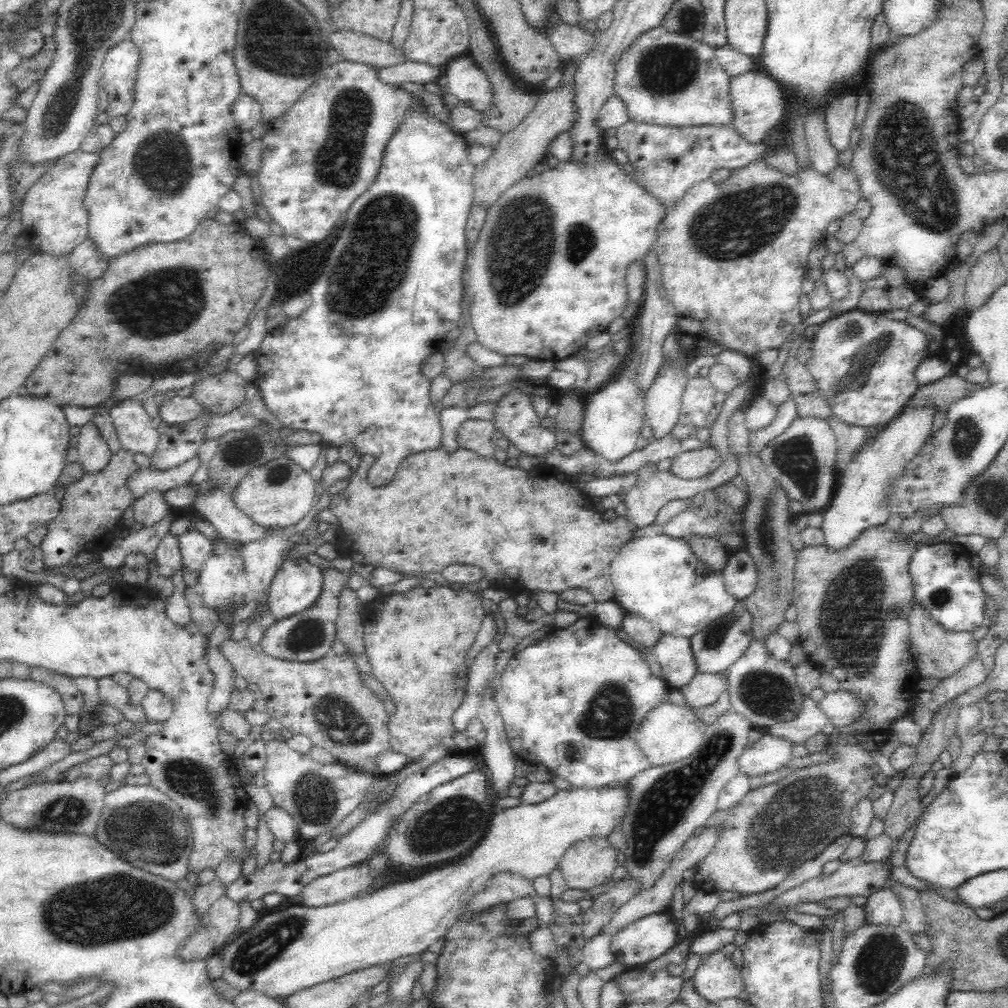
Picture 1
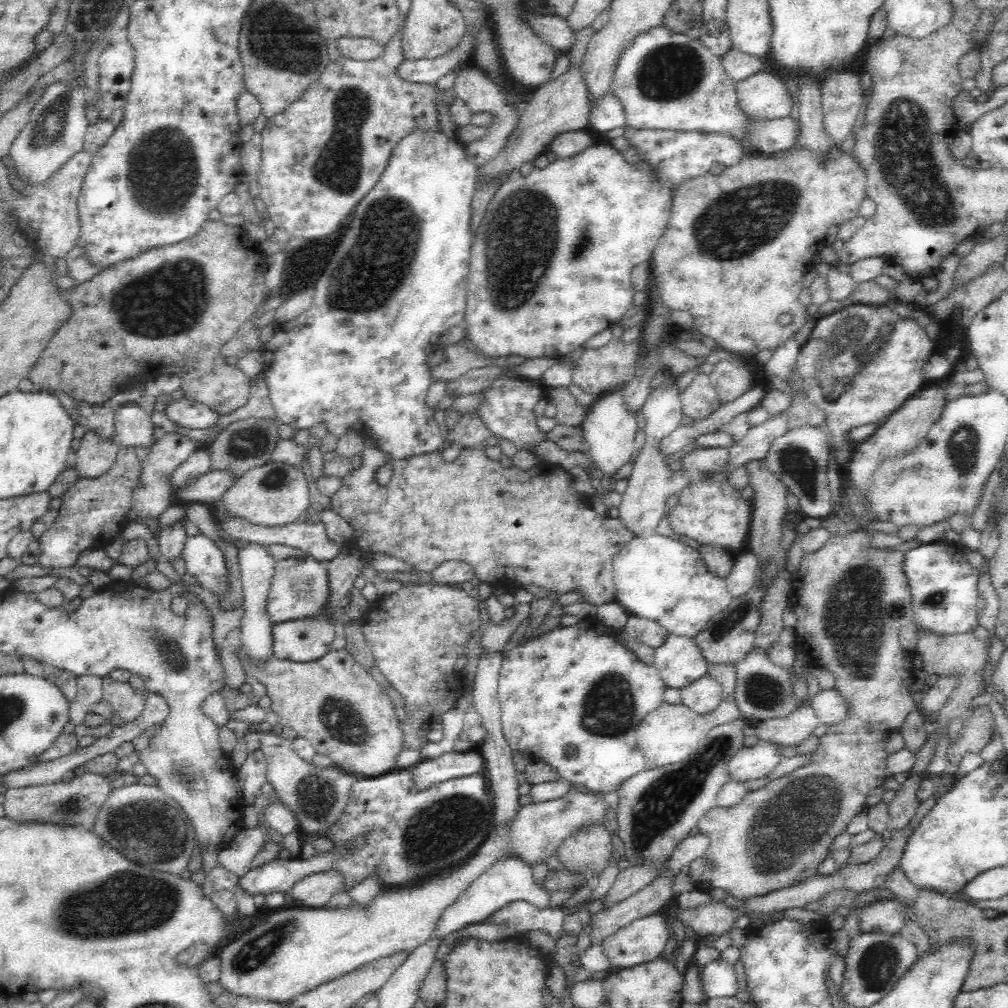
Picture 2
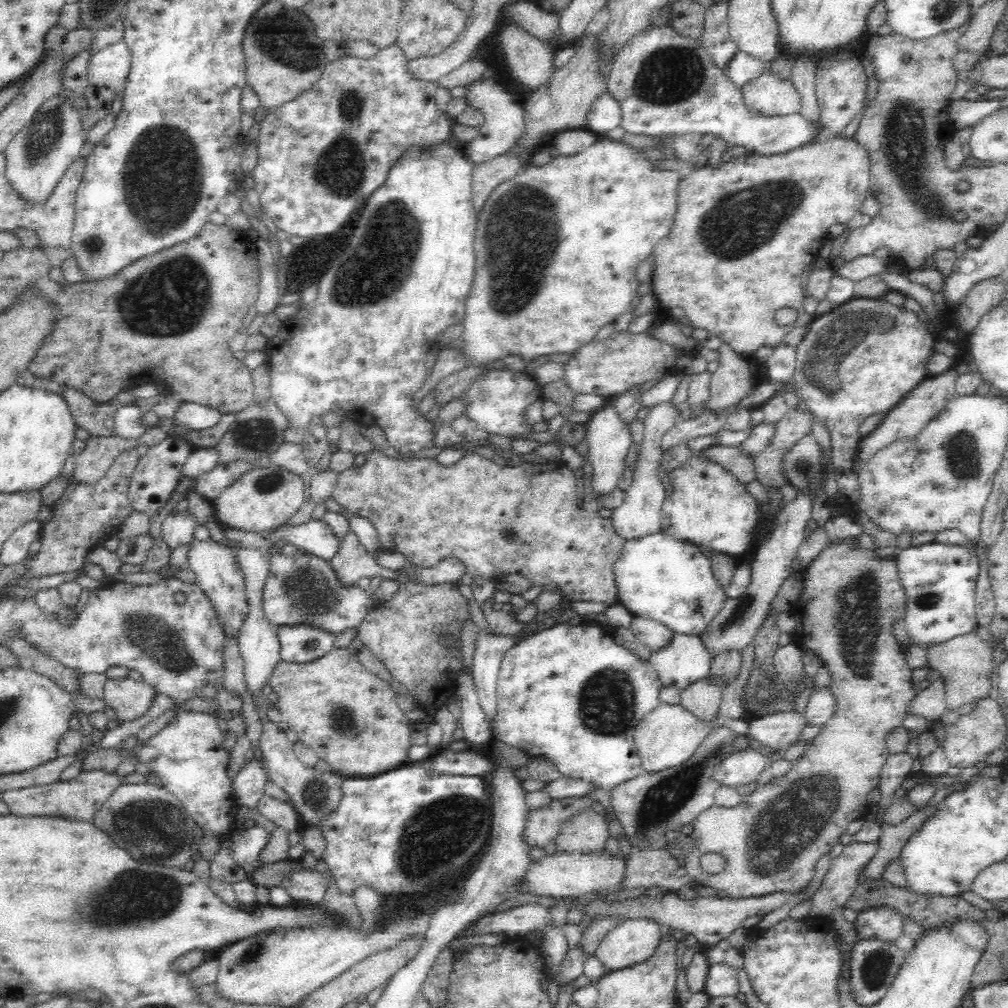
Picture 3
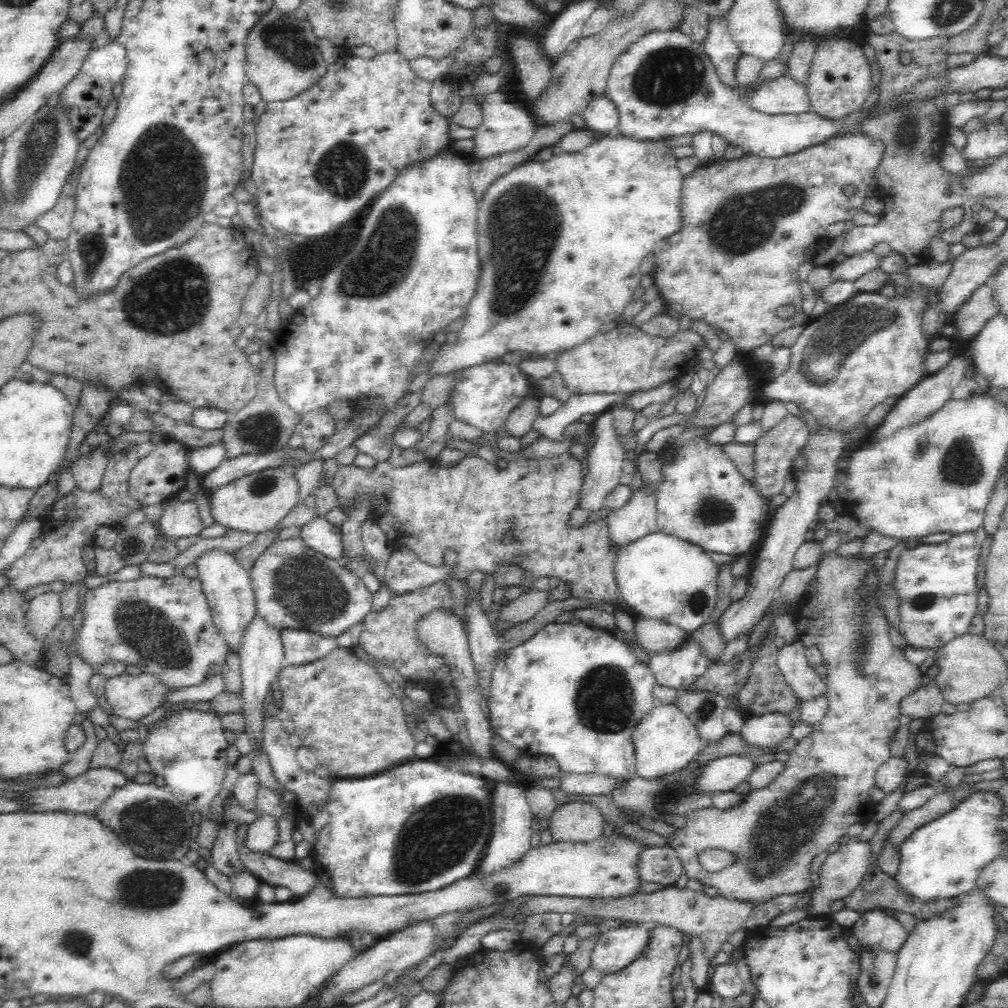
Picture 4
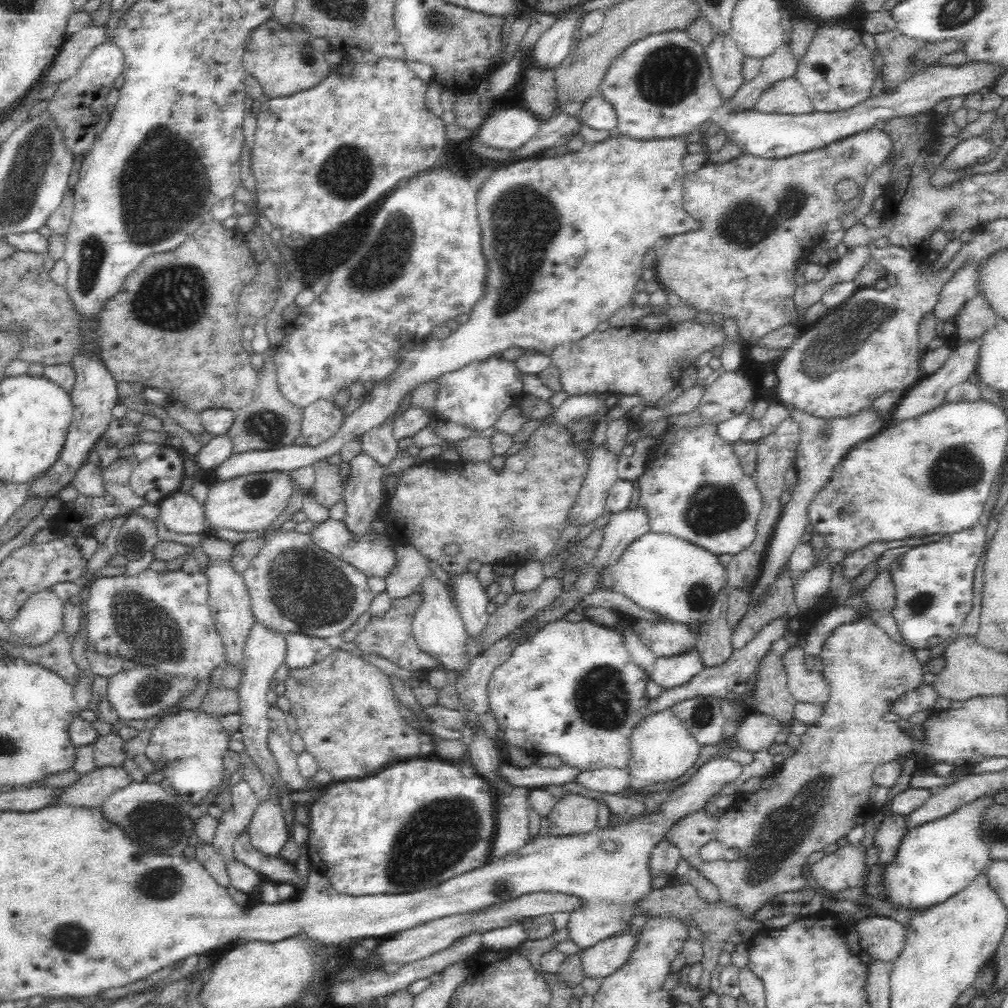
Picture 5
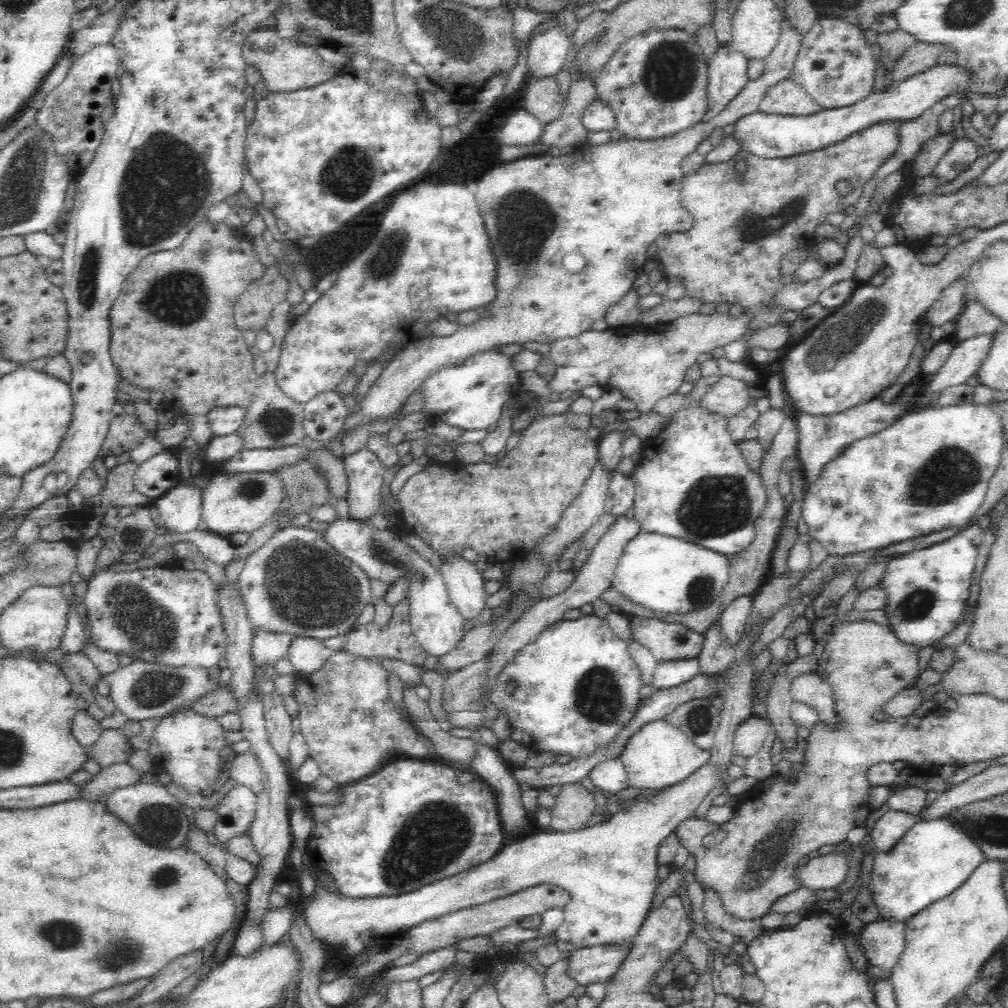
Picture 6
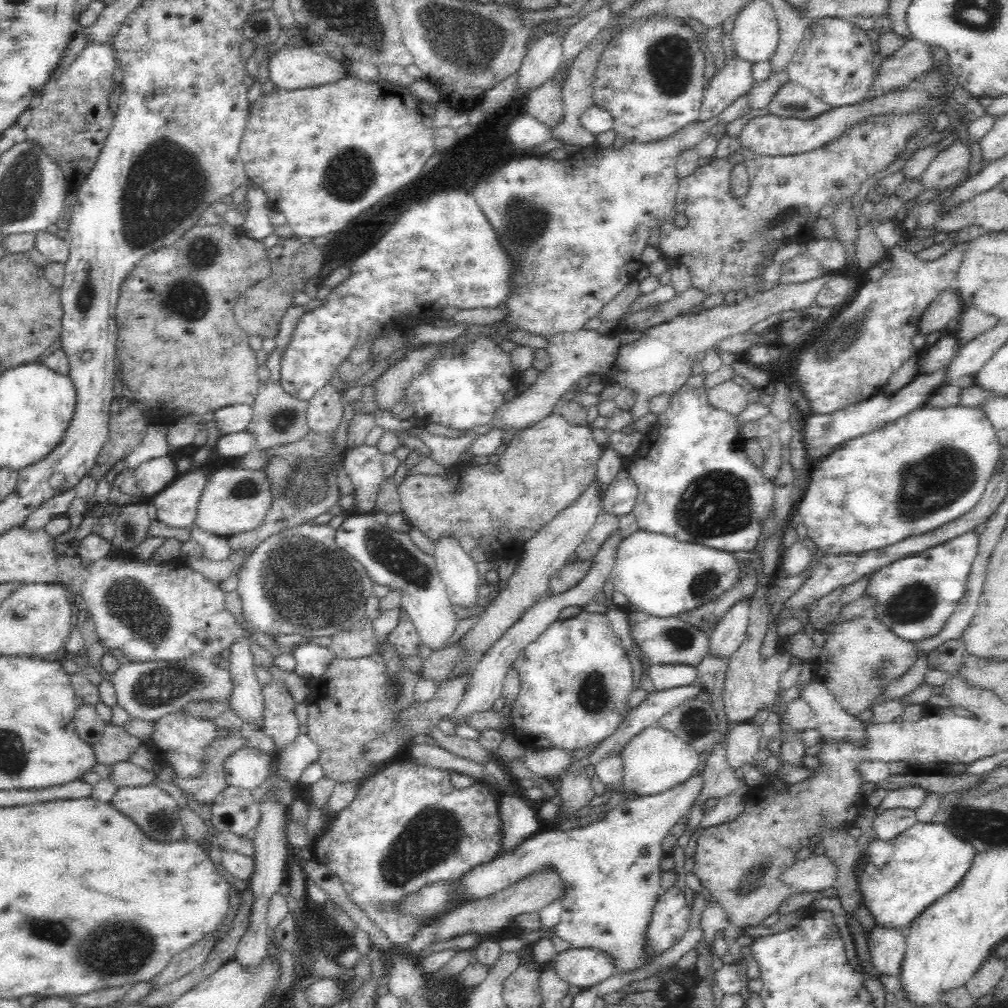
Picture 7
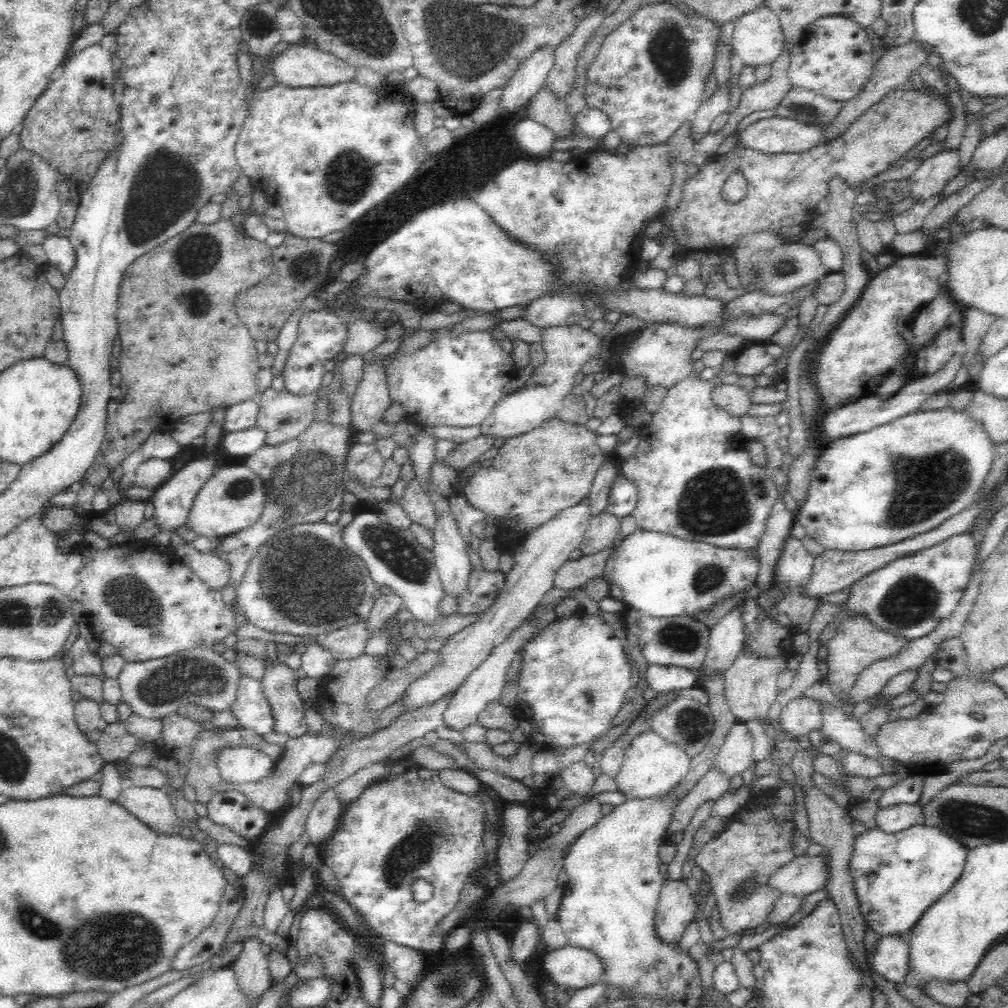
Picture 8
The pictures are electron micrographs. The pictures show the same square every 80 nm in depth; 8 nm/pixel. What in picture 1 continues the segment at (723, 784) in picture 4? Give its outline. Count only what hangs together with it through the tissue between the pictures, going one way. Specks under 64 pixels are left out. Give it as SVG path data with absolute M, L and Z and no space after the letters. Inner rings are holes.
M764 732L762 738L742 754L742 758L738 762L740 771L752 778L776 772L784 766L788 766L796 758L793 755L793 747L798 745L788 739Z

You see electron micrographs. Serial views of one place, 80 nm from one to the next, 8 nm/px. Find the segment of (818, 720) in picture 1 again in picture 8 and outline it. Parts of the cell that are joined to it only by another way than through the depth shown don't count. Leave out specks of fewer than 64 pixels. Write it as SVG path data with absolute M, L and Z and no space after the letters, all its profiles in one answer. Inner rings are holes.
M744 722L732 725L730 732L713 764L720 768L722 773L734 778L736 774L744 773L753 766L754 737Z

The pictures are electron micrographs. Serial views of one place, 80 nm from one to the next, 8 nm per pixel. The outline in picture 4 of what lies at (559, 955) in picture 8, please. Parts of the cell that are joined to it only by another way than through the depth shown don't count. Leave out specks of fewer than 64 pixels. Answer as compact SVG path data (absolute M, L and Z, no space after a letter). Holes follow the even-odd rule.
M626 921L602 933L594 945L591 965L605 975L622 970L646 950L650 932L650 924Z

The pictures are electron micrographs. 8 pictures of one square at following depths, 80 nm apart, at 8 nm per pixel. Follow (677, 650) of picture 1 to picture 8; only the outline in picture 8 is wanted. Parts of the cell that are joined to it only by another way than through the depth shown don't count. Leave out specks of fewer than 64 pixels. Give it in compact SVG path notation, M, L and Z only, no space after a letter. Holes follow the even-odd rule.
M649 665L646 672L647 684L656 693L689 691L698 685L698 678L698 672L672 665Z

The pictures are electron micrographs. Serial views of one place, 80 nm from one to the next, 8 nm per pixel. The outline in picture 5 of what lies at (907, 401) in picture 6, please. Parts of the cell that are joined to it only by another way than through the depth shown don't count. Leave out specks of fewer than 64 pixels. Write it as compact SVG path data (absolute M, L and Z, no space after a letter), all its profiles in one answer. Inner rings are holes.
M791 405L787 406L790 417L792 417L800 427L801 441L797 448L797 458L795 470L797 482L788 495L787 503L782 506L782 514L774 524L770 543L766 546L760 572L756 582L750 588L750 600L746 613L753 609L767 593L772 583L778 578L779 572L785 569L792 551L802 543L802 537L806 534L806 525L809 522L807 508L815 493L823 489L827 481L831 480L831 473L836 465L843 459L843 456L855 445L863 440L869 439L875 433L879 433L882 428L886 427L887 418L890 412L884 416L876 415L872 408L863 410L857 415L846 418L820 419L811 414L802 412Z

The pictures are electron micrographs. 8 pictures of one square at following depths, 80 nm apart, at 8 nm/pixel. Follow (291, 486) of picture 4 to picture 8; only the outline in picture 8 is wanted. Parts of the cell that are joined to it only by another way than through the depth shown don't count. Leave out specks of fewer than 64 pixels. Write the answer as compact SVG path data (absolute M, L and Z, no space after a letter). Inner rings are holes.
M246 465L223 466L210 476L195 496L185 526L197 536L224 538L253 525L265 507L265 484Z

